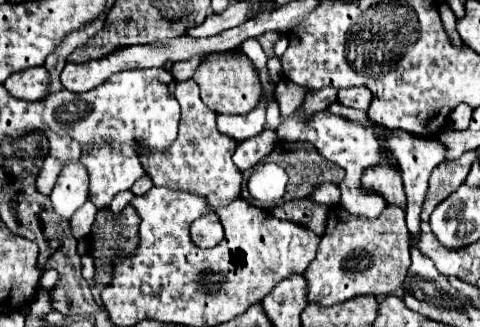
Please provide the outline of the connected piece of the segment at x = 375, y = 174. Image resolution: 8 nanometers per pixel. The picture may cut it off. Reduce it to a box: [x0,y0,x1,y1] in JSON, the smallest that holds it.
[363,163,405,209]

